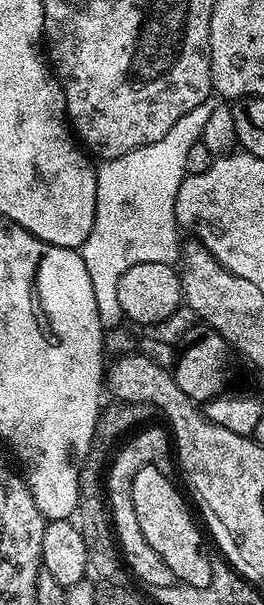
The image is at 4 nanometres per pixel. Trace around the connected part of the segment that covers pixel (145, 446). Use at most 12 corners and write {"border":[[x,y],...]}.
{"border":[[145,426],[116,449],[103,483],[125,568],[150,589],[178,583],[151,550],[131,486],[171,456],[170,433]]}

